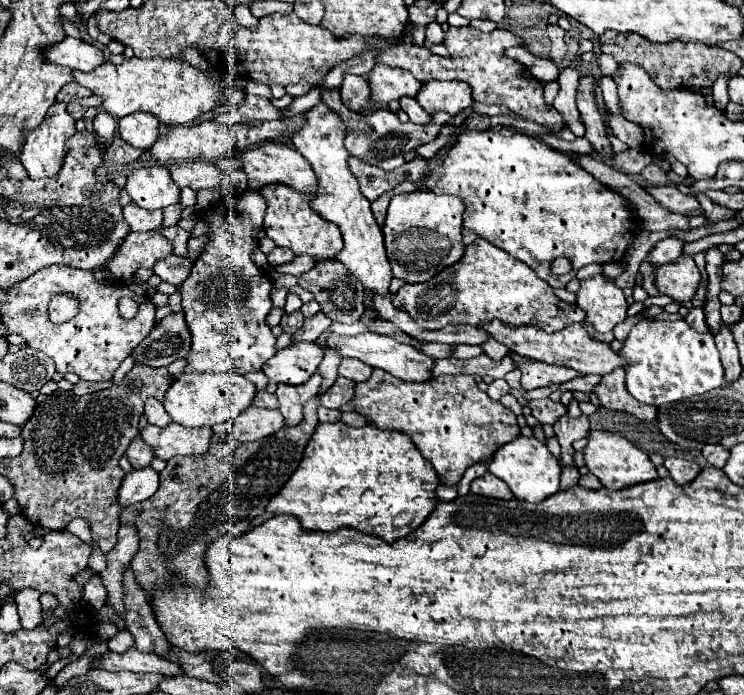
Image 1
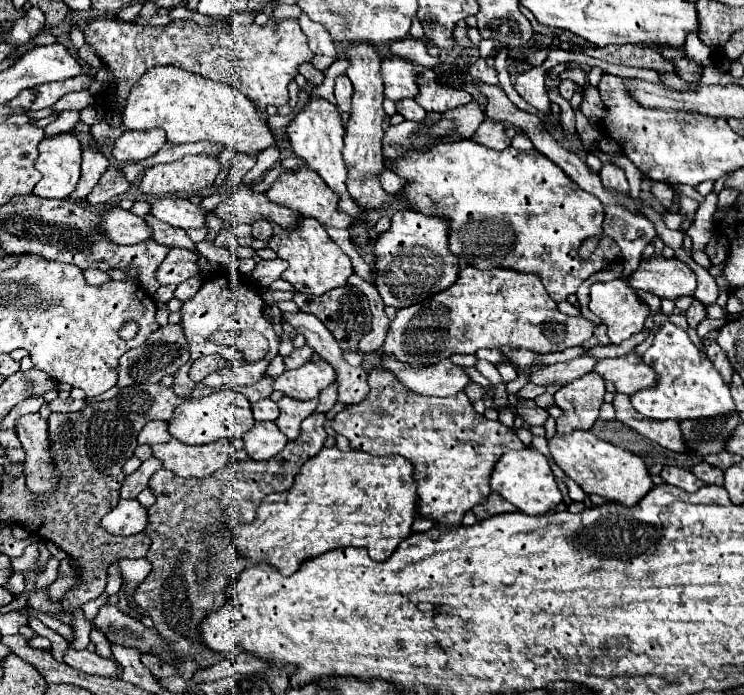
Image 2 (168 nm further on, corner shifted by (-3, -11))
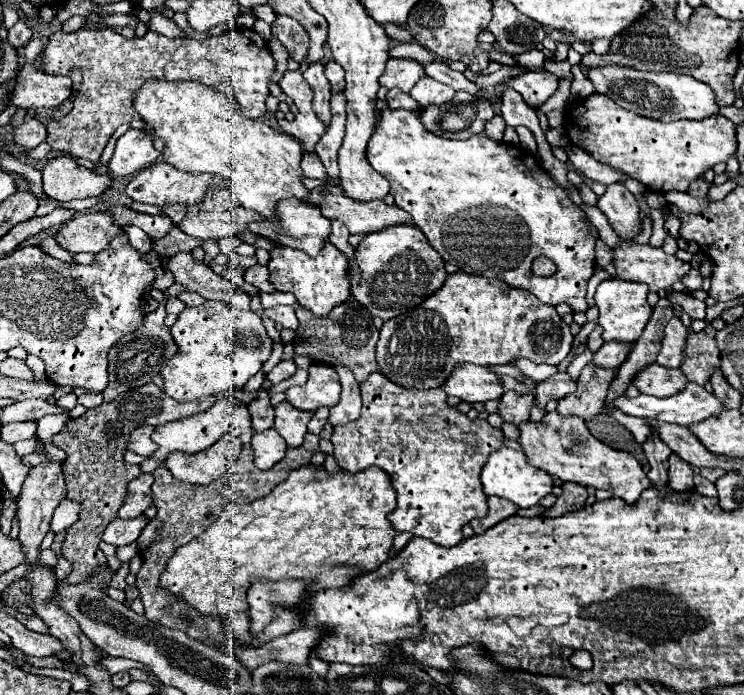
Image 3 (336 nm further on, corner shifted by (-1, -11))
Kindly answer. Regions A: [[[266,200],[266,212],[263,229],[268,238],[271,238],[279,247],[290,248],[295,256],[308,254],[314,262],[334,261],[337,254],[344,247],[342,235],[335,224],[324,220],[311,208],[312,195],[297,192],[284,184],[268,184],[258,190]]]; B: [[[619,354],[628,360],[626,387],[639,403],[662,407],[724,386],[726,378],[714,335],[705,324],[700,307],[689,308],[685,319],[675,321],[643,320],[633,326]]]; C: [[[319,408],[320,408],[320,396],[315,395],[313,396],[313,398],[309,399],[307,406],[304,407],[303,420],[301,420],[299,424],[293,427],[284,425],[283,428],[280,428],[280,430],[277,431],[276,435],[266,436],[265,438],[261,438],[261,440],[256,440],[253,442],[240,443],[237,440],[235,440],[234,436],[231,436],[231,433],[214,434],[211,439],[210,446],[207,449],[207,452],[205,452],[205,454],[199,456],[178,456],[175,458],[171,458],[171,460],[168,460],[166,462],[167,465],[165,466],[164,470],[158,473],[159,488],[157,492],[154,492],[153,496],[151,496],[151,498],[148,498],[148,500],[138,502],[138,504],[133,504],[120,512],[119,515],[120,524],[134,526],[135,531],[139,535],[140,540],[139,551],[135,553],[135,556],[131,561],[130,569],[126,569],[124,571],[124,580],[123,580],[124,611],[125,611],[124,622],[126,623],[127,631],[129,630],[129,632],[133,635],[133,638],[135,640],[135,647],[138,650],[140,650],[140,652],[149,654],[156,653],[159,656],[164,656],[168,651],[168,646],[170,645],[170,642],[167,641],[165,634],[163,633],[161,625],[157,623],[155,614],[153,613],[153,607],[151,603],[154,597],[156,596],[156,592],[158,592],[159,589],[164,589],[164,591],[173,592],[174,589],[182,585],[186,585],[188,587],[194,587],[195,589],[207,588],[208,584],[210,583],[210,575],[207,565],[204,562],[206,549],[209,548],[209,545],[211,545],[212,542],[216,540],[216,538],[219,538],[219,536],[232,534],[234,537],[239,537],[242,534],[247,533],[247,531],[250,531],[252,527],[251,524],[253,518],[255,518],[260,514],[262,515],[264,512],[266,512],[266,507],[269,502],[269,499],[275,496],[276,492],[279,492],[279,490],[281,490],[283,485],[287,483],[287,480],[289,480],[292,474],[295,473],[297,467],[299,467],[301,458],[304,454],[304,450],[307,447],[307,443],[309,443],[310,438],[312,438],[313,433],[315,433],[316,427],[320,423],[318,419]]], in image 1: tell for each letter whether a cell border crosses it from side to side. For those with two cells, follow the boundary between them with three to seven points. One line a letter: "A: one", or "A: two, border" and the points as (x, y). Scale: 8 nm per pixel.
A: one
B: two, border (684, 321), (694, 329), (707, 331)
C: two, border (131, 568), (134, 580), (147, 594), (146, 600), (150, 604)

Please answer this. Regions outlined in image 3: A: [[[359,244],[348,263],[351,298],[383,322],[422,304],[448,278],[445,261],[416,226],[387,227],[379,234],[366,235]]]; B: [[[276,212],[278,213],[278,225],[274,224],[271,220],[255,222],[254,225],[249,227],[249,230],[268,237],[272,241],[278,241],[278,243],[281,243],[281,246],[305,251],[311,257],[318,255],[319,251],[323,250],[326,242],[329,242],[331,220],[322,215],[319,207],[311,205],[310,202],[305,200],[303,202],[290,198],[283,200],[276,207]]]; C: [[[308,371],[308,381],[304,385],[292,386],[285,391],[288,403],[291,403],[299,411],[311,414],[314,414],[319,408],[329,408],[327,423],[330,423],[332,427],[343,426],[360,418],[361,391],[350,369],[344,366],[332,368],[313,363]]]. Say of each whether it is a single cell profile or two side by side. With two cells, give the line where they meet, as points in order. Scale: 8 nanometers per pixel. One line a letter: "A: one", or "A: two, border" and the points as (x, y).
A: one
B: one
C: two, border (335, 368), (334, 370), (340, 383), (339, 401), (329, 408)

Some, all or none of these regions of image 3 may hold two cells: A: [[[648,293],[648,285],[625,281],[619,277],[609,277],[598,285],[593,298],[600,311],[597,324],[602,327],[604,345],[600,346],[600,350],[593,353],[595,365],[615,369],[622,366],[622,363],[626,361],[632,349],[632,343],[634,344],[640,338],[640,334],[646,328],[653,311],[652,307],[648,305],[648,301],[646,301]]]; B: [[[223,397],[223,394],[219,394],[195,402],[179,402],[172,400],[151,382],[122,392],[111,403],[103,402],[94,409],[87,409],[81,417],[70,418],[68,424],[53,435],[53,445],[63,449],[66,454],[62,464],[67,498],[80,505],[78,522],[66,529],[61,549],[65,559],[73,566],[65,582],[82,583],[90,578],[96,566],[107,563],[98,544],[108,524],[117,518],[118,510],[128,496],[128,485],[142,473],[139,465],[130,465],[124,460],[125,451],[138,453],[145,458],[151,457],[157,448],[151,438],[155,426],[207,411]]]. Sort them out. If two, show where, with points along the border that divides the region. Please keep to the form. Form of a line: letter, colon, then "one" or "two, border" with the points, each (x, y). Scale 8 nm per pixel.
A: two, border (604, 342), (616, 340), (631, 344)
B: two, border (154, 426), (143, 424), (134, 428), (127, 438), (127, 449)

